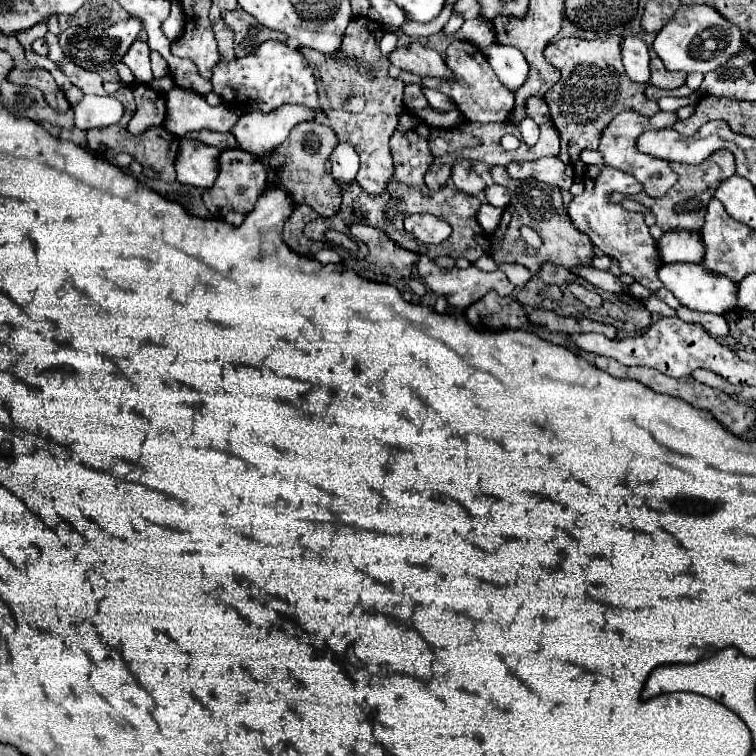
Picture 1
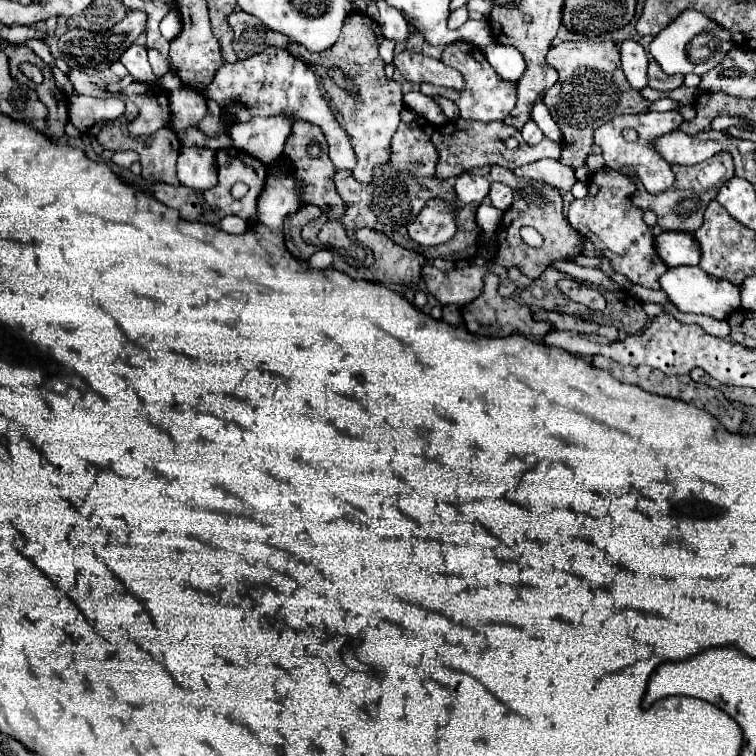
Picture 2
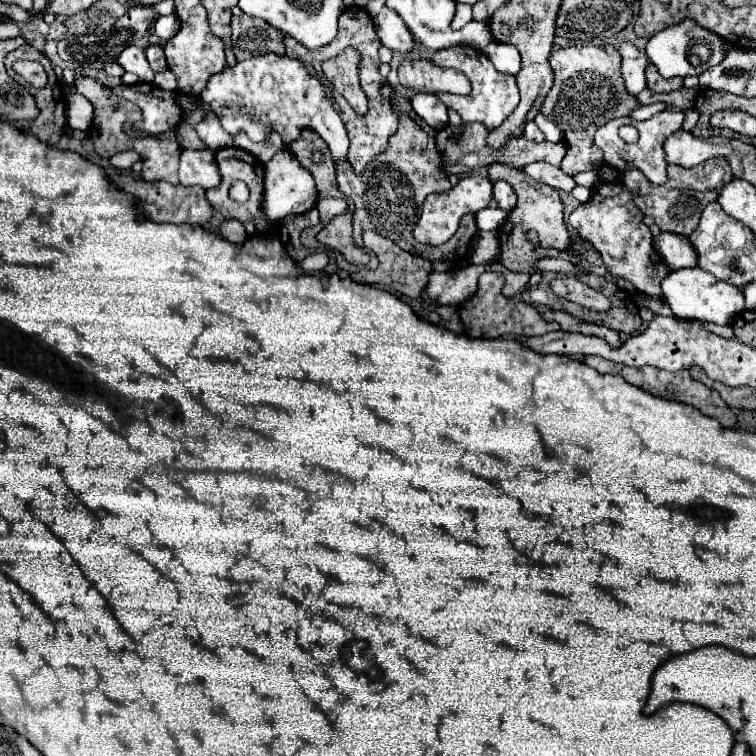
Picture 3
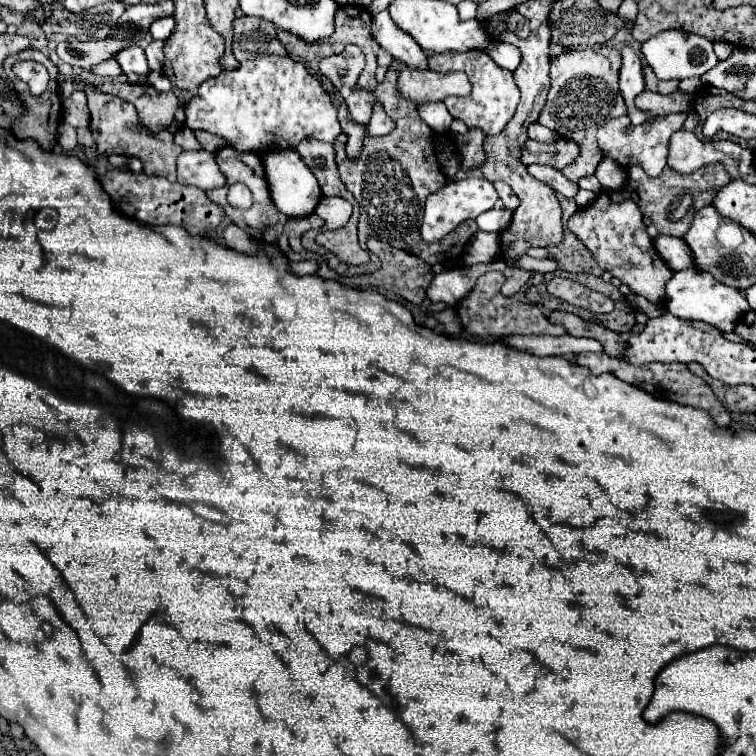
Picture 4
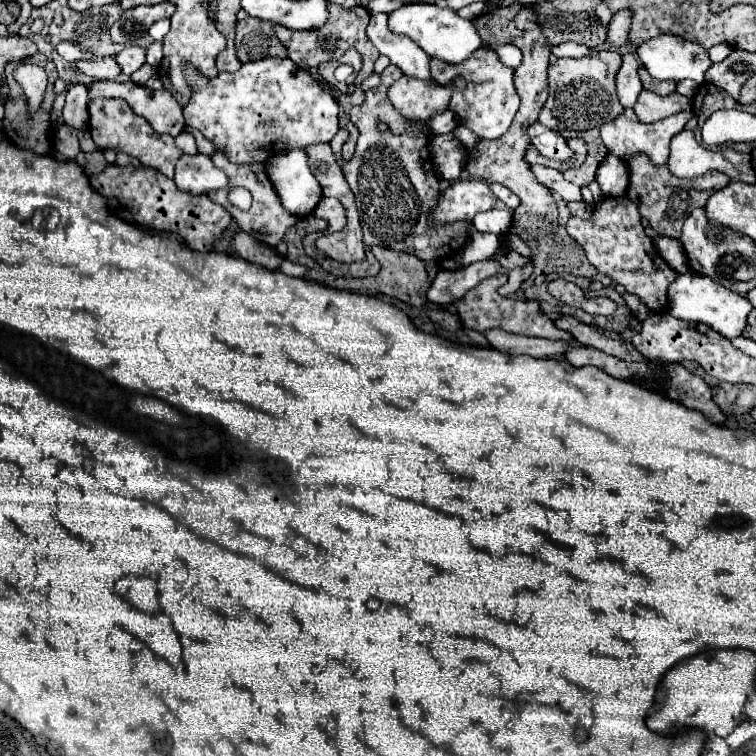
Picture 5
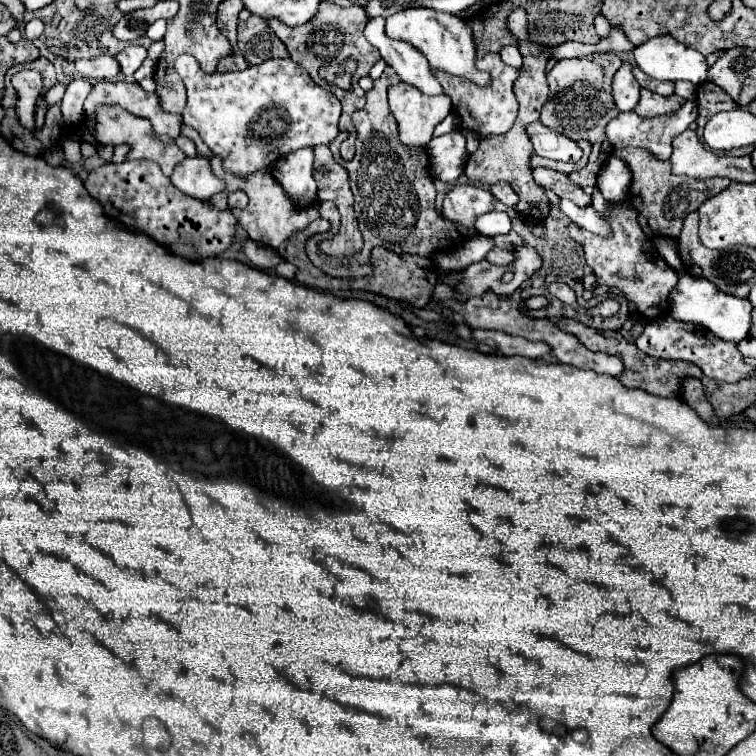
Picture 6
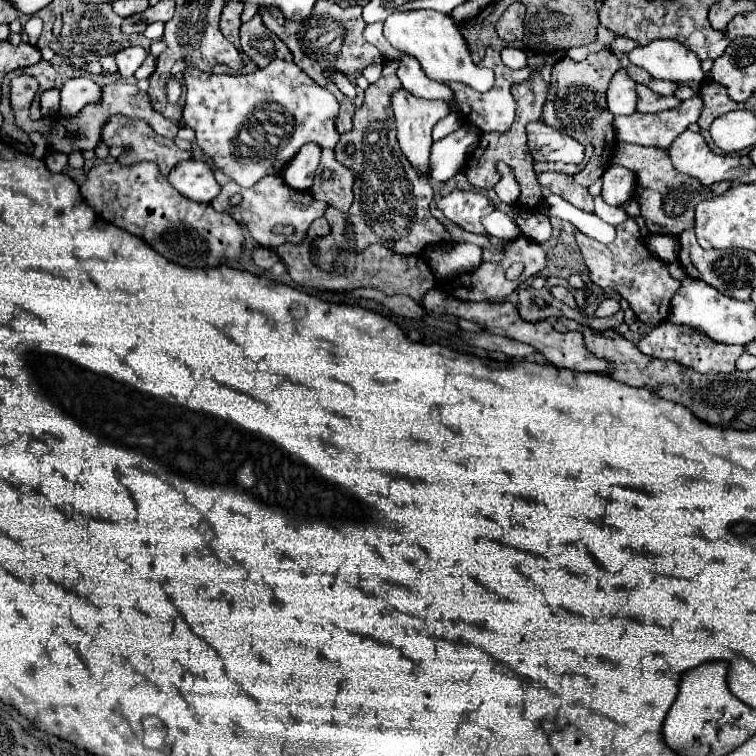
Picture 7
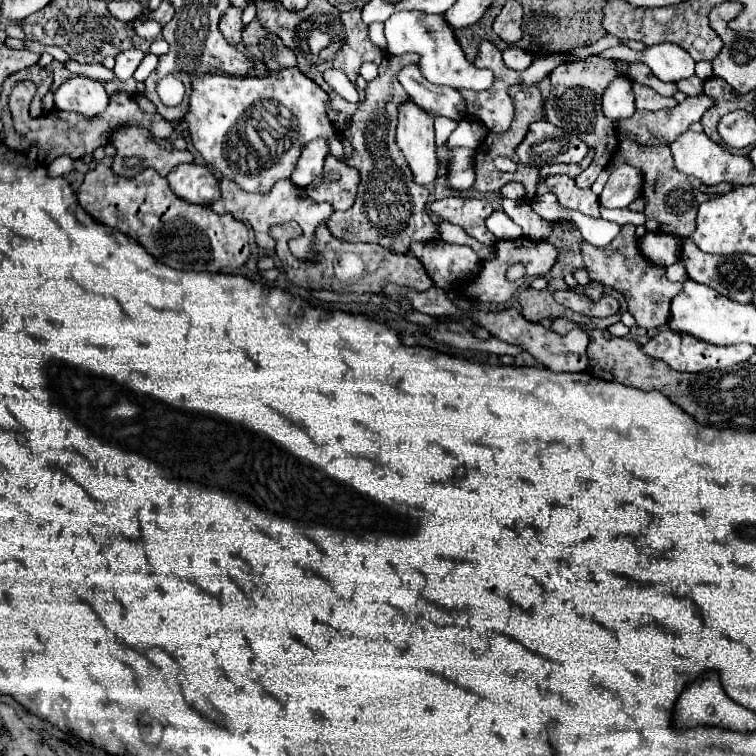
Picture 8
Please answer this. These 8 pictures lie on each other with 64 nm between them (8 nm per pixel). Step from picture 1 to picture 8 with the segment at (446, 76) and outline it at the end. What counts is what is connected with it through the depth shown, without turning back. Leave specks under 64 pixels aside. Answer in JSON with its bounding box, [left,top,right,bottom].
[398,102,436,186]

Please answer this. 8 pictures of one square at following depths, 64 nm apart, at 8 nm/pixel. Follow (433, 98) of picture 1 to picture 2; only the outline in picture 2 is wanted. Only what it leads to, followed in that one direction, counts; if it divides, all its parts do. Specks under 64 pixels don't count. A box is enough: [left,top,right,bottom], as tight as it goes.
[434,96,459,121]

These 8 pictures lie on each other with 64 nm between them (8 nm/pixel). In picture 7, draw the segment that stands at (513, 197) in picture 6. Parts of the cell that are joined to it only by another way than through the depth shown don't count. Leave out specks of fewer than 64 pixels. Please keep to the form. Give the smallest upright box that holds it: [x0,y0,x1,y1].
[494,162,520,204]

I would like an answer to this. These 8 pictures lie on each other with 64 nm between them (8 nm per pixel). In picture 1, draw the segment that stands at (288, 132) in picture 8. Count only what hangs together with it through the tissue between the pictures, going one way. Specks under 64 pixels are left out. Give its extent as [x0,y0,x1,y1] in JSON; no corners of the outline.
[212,40,358,184]

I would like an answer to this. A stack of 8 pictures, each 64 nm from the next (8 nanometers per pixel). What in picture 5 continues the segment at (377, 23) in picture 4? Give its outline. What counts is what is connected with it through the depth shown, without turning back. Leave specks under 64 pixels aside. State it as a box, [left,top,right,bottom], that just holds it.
[366,14,436,86]

